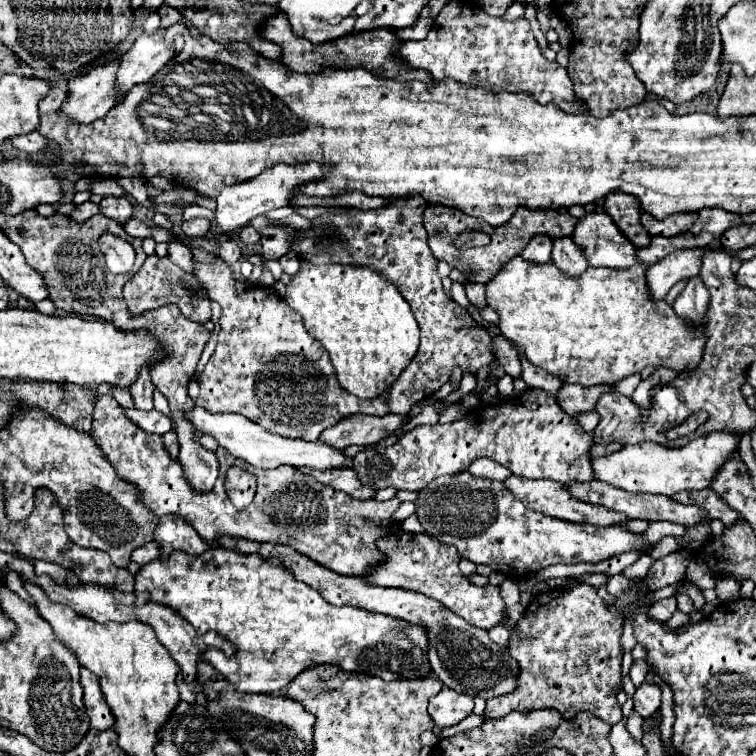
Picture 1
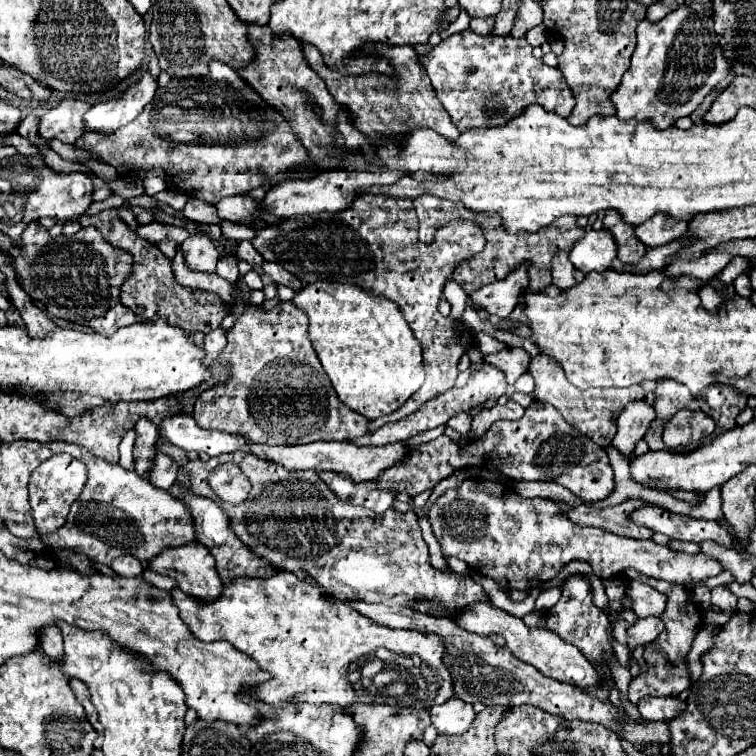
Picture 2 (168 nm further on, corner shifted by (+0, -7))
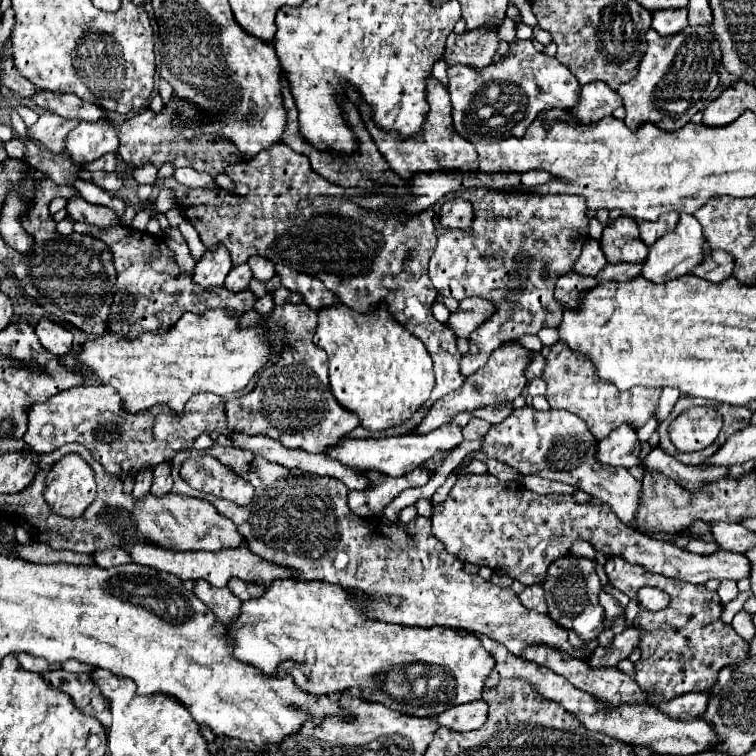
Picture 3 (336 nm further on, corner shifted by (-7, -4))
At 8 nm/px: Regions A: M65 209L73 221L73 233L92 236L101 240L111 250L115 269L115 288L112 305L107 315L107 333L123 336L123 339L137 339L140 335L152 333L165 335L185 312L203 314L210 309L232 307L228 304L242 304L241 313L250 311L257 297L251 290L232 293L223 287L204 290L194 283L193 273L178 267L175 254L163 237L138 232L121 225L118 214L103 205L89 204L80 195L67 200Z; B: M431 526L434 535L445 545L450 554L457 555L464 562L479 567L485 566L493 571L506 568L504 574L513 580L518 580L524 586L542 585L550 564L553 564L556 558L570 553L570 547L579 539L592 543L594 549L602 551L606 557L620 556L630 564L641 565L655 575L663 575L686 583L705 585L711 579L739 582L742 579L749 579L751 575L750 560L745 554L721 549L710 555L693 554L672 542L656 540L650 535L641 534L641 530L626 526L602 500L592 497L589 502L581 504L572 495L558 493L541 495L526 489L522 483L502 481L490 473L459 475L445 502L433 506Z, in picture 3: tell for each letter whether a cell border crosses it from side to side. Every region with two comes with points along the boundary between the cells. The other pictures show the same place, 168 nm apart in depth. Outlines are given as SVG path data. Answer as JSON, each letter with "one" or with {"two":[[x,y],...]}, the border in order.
{"A":{"two":[[73,221],[90,223],[103,229],[121,225]]},"B":"one"}

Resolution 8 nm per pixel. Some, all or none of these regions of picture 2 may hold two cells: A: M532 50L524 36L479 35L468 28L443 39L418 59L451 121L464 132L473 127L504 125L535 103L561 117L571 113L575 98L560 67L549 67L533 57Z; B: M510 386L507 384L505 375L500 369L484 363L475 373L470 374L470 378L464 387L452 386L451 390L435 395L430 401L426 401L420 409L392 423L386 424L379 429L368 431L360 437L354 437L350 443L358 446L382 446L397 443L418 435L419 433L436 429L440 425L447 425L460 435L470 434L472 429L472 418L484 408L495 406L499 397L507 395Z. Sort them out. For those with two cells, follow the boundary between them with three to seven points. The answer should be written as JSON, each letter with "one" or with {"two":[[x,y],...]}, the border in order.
{"A":"one","B":{"two":[[472,417],[467,413],[458,412],[446,424]]}}

